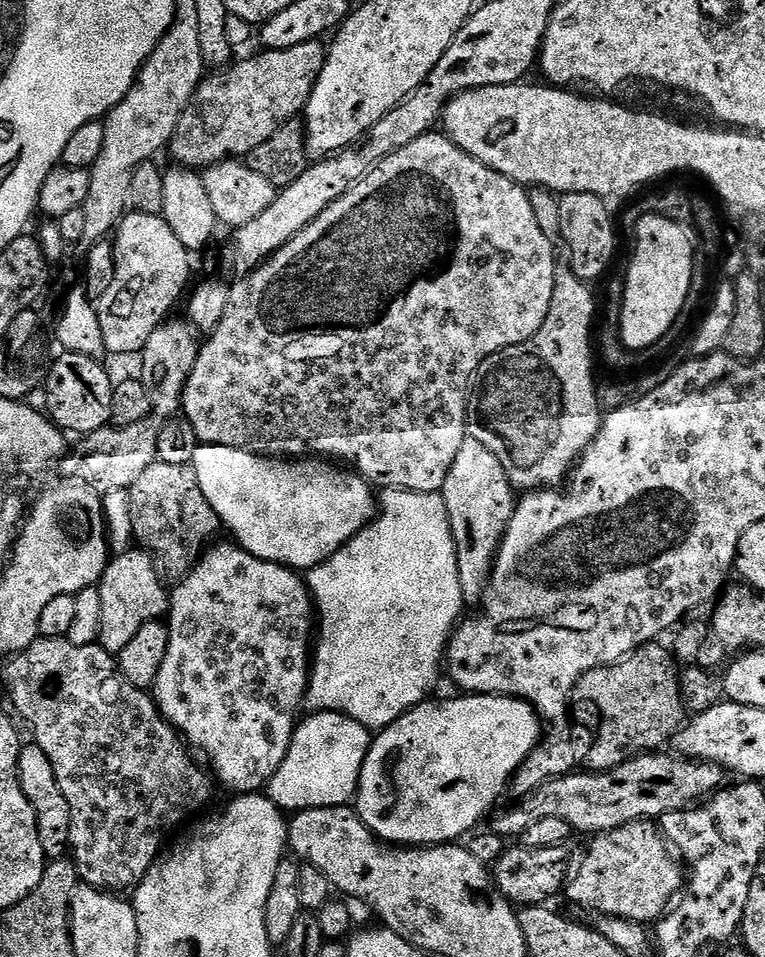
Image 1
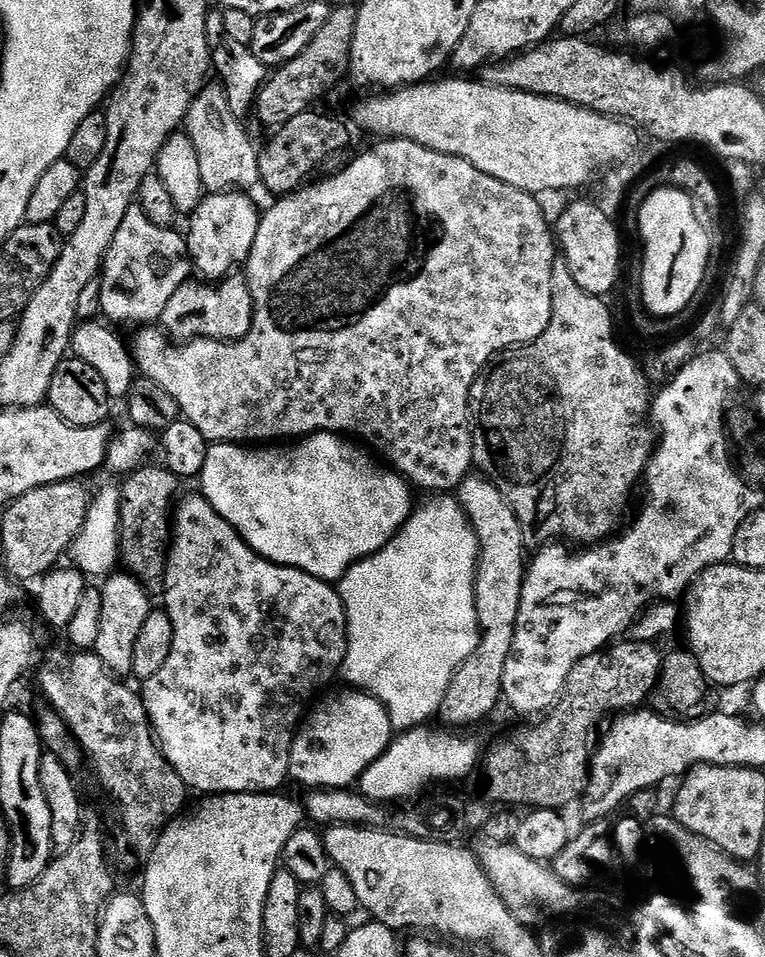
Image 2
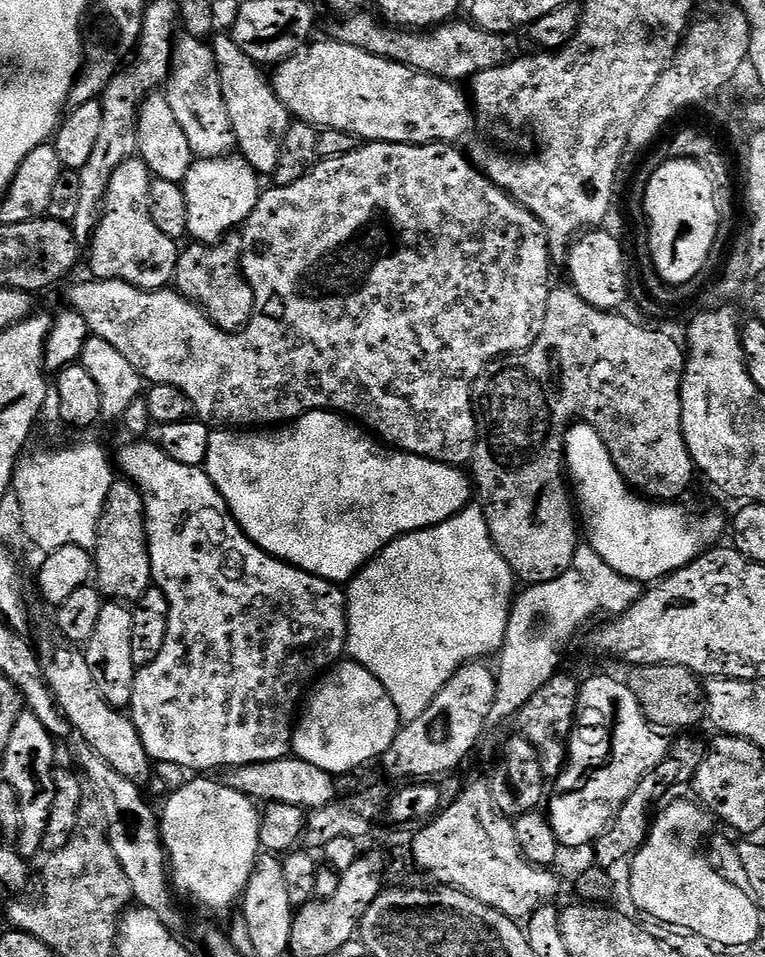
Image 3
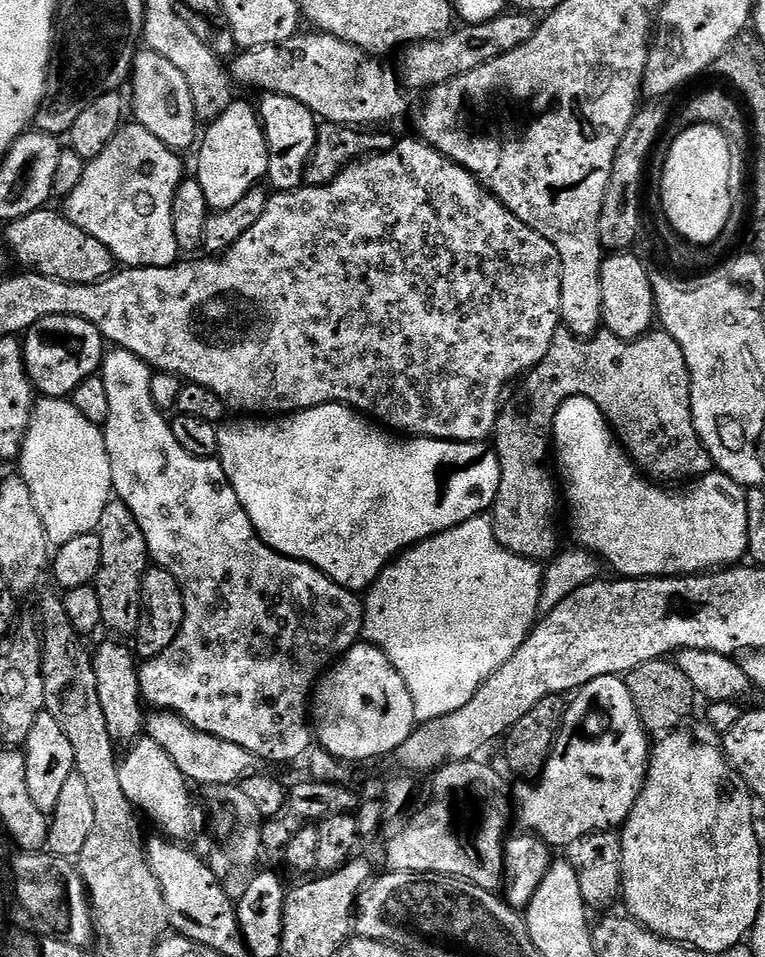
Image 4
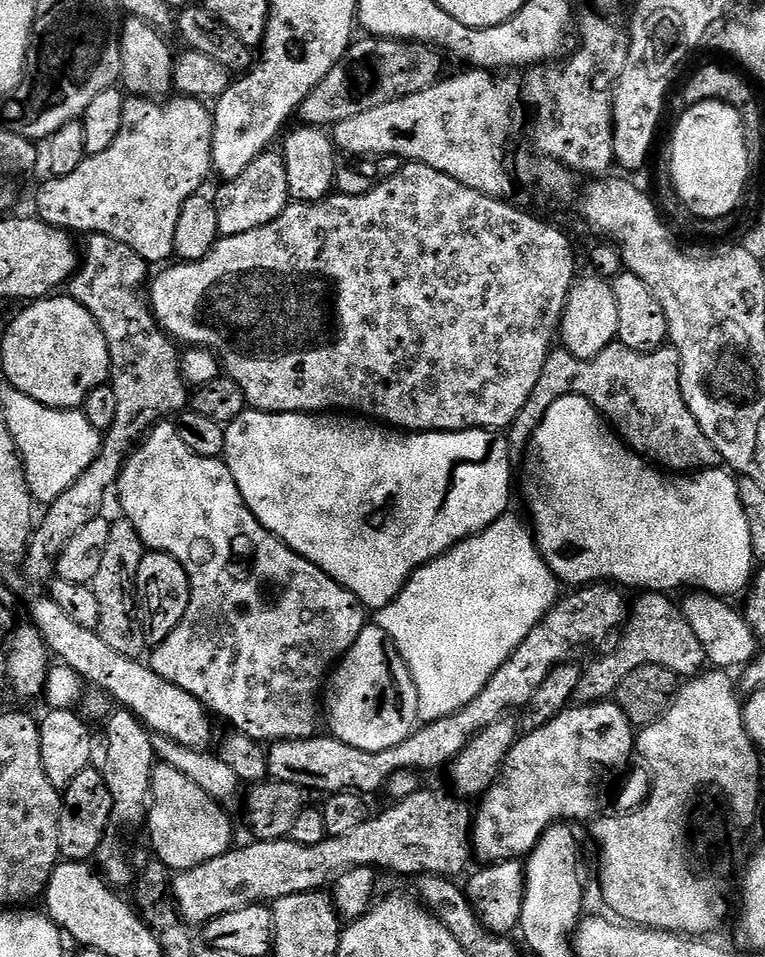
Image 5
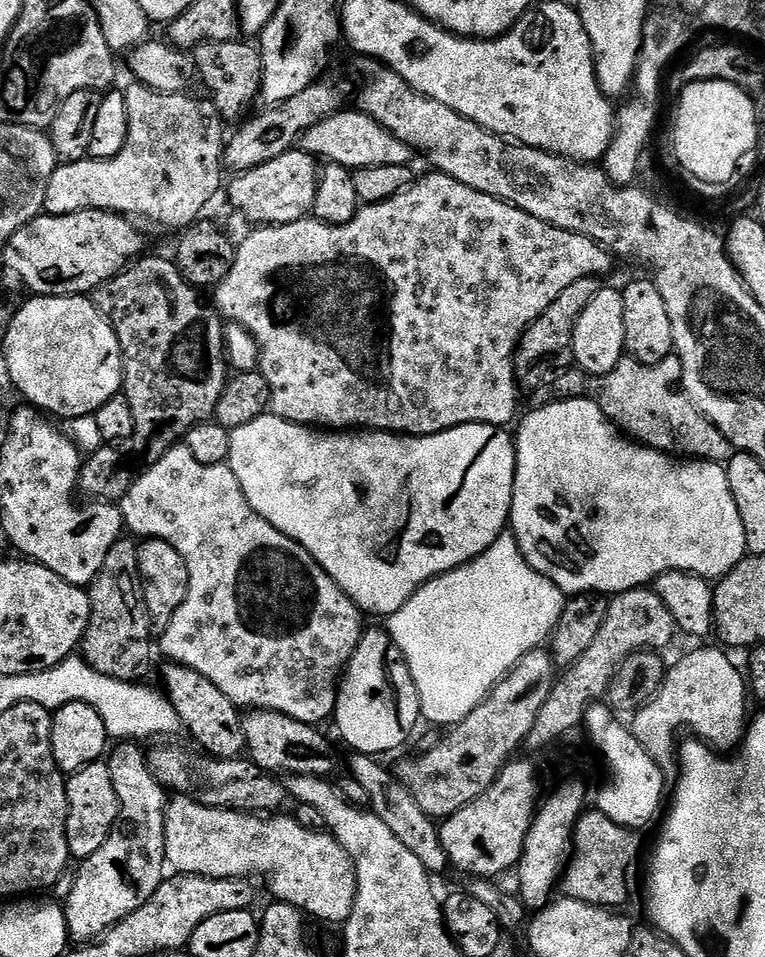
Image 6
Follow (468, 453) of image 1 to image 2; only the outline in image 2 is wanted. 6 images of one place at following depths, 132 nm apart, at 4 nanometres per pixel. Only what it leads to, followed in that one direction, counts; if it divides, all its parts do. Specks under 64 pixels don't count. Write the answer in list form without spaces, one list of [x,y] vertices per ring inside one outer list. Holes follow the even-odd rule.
[[[469,474],[455,489],[454,495],[476,535],[474,606],[480,624],[478,646],[470,658],[463,660],[453,672],[438,713],[439,719],[444,719],[449,729],[460,730],[465,727],[463,724],[476,724],[486,719],[496,707],[501,707],[502,670],[512,649],[526,571],[526,537],[510,502],[502,498],[502,490],[491,484],[488,477]]]

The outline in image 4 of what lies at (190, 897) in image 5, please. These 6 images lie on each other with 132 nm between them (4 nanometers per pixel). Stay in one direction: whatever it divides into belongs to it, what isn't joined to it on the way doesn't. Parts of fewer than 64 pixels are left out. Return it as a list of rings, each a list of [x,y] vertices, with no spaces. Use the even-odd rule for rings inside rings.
[[[483,759],[459,760],[431,773],[433,800],[388,844],[388,865],[394,872],[442,874],[468,880],[482,890],[499,893],[504,883],[504,831],[510,824],[510,788],[496,768],[483,764]]]

